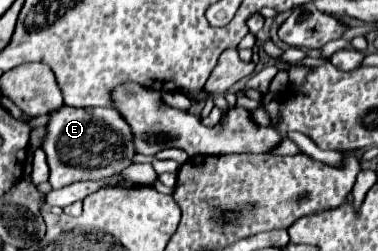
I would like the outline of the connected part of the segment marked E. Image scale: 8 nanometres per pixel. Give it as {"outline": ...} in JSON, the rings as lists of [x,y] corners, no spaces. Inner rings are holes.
{"outline":[[[63,105],[49,115],[47,135],[43,141],[43,151],[51,169],[49,183],[53,185],[53,189],[59,189],[73,181],[101,179],[121,173],[125,167],[131,165],[131,159],[135,155],[131,141],[131,129],[115,109],[75,109]]]}

